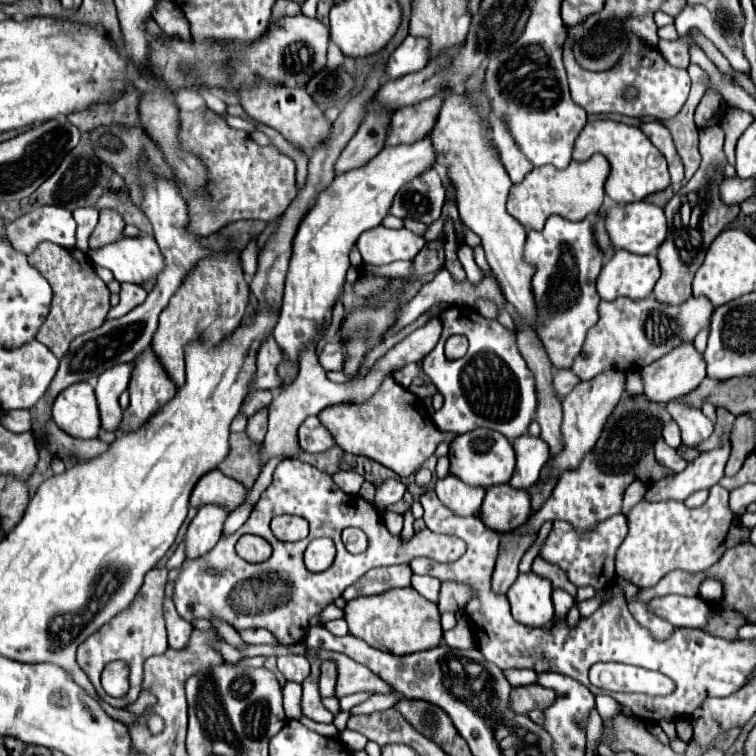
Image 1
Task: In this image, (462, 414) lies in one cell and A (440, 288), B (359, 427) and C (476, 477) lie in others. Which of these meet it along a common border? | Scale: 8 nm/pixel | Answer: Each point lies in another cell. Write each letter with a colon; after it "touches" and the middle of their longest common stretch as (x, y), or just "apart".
A: touches (462, 305)
B: touches (440, 428)
C: touches (488, 429)

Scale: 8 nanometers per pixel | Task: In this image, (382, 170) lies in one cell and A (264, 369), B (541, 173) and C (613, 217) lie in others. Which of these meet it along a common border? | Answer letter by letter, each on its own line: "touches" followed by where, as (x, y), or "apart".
A: touches (283, 361)
B: apart
C: apart

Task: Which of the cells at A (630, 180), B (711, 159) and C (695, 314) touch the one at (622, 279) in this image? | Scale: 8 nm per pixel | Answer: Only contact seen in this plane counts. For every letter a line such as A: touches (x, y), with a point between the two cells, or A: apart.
A: apart
B: touches (660, 273)
C: touches (625, 297)

